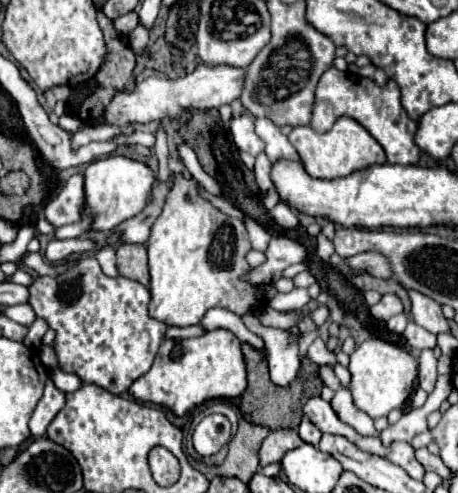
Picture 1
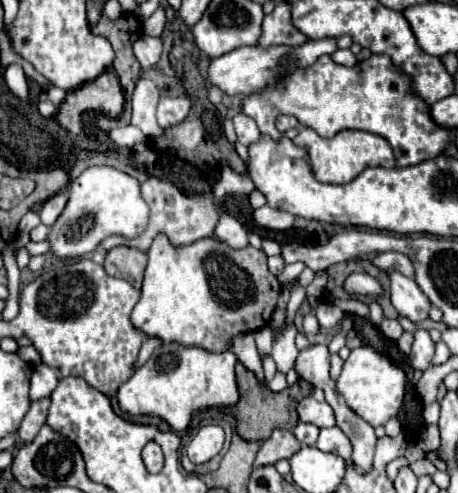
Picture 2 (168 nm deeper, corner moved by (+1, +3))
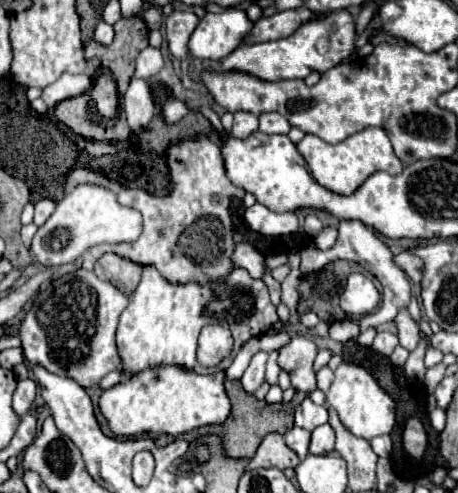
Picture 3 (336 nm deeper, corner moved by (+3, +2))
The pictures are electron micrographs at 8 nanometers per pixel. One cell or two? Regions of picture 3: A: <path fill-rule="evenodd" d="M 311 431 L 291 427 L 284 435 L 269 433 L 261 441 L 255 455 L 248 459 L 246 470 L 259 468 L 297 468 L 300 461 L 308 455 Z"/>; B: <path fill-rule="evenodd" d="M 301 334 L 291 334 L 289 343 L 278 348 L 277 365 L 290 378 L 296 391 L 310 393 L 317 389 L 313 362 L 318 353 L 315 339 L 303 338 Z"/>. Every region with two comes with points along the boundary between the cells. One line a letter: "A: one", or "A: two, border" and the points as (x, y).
A: two, border (284, 435), (284, 443), (300, 460)
B: one

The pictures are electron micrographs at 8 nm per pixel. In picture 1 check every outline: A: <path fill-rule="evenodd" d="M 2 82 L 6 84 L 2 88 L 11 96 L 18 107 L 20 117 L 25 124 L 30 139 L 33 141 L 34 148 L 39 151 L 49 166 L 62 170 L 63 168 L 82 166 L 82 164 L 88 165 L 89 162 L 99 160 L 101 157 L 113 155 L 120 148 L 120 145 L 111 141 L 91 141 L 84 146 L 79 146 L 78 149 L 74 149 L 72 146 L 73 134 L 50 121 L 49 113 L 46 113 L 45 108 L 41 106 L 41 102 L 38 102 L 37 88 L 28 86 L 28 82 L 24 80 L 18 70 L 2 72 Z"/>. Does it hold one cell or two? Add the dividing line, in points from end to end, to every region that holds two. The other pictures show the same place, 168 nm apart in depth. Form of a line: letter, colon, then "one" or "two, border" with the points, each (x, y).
A: one

